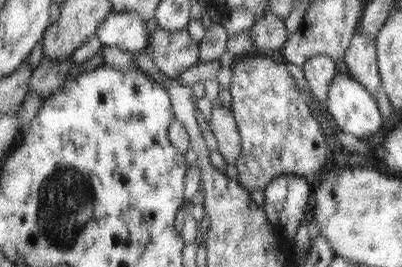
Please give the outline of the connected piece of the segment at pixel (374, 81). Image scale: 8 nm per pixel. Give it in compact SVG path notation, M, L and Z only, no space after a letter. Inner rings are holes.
M359 29L352 38L344 56L348 72L373 95L382 88L382 78L378 67L378 54L375 38L368 38Z

